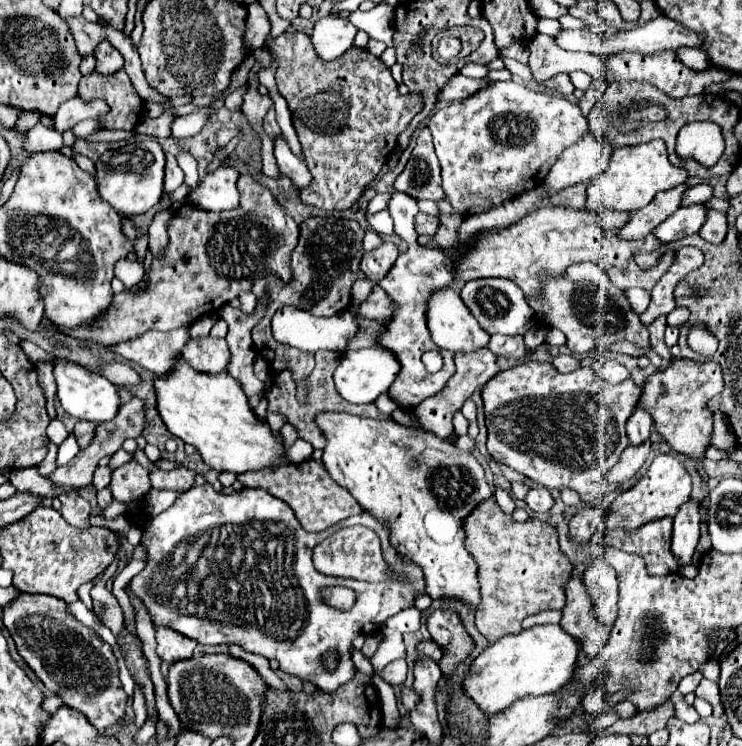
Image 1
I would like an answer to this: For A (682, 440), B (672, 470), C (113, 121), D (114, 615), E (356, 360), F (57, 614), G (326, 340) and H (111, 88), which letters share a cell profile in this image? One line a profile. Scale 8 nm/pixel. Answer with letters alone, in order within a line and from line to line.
A
B
C H
D
E
F
G

